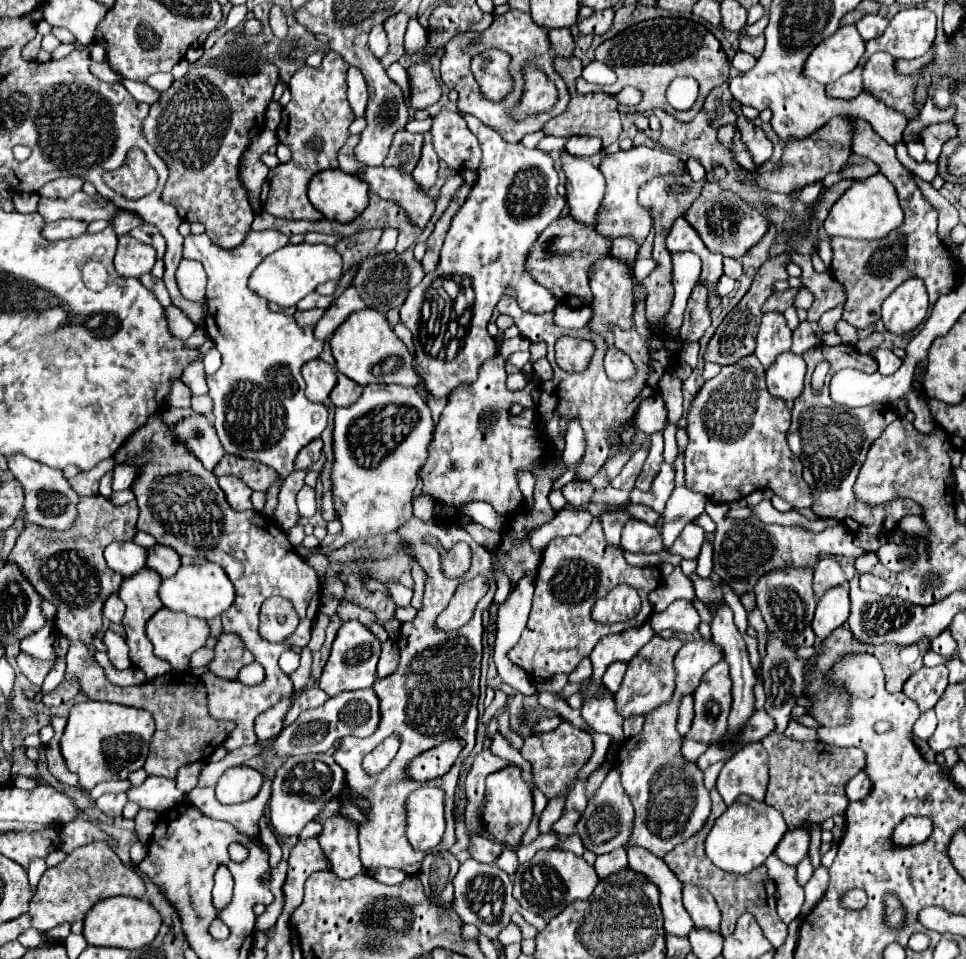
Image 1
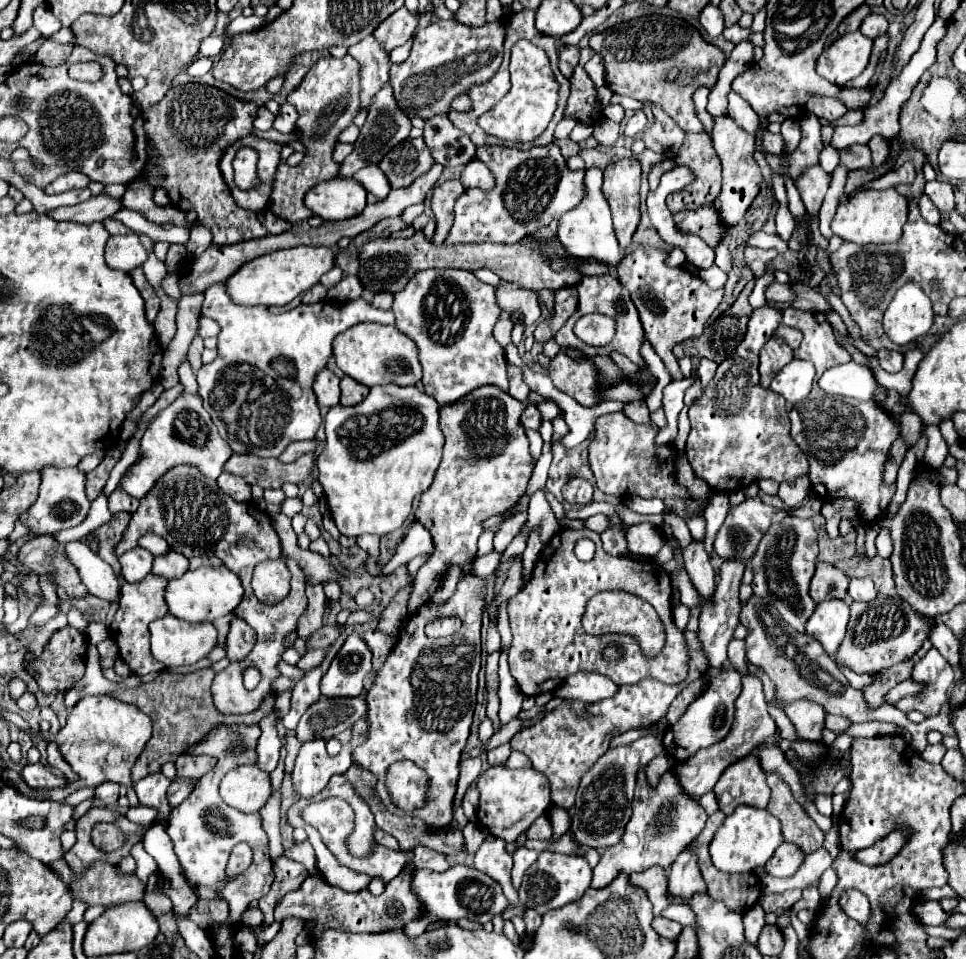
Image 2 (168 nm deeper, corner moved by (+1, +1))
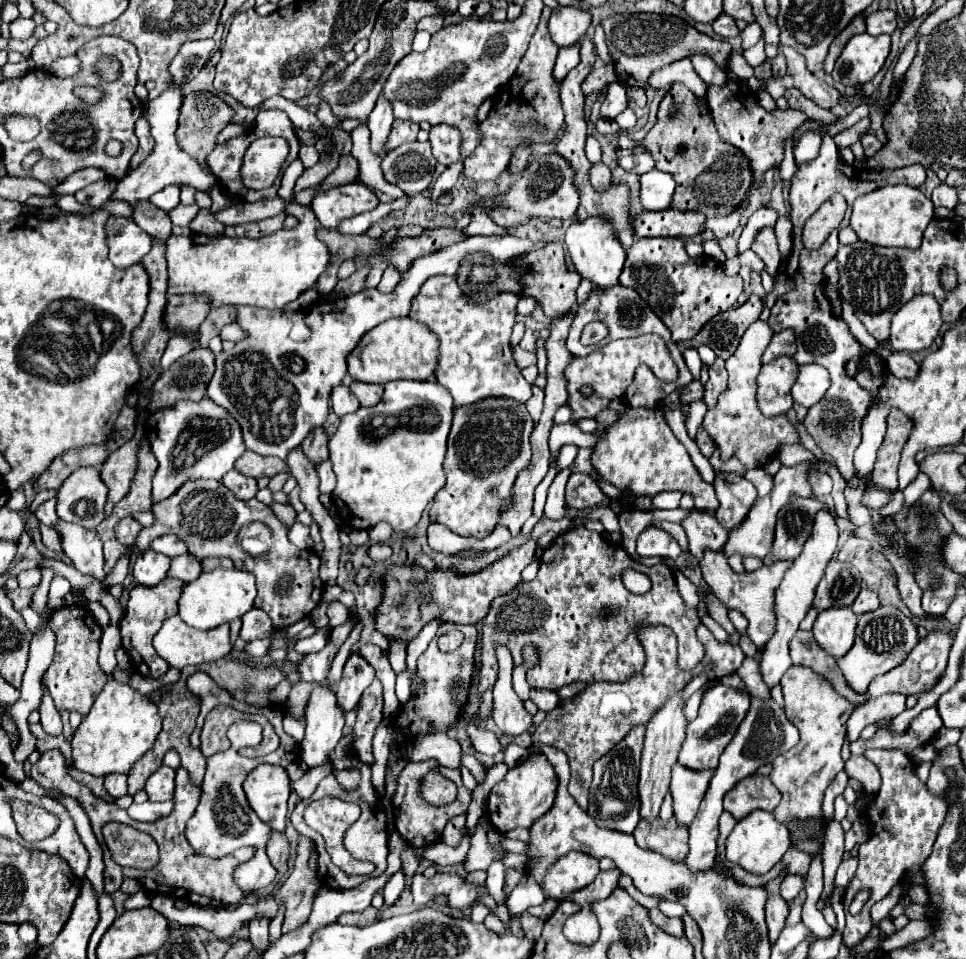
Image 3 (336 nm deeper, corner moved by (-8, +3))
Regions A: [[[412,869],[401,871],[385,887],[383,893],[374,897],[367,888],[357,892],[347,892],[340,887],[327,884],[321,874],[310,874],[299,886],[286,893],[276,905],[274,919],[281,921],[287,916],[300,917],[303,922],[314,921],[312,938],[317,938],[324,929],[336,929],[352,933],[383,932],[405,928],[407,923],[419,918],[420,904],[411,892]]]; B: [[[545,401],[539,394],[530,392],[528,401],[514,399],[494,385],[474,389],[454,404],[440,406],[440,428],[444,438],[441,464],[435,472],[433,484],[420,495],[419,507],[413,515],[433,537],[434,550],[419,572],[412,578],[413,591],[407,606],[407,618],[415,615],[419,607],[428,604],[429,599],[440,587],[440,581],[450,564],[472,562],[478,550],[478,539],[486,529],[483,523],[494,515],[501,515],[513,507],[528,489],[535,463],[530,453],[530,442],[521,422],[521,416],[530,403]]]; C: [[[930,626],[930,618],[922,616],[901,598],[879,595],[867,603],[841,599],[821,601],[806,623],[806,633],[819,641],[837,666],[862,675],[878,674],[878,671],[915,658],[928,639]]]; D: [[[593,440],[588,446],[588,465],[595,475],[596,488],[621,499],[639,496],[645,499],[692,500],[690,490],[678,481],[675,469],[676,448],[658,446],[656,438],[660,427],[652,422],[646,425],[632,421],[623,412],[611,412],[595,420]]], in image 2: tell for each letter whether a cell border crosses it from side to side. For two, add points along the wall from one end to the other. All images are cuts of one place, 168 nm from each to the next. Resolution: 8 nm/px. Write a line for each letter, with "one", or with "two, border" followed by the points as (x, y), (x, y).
A: one
B: one
C: two, border (849, 601), (849, 617), (844, 637), (835, 651), (834, 657)
D: one

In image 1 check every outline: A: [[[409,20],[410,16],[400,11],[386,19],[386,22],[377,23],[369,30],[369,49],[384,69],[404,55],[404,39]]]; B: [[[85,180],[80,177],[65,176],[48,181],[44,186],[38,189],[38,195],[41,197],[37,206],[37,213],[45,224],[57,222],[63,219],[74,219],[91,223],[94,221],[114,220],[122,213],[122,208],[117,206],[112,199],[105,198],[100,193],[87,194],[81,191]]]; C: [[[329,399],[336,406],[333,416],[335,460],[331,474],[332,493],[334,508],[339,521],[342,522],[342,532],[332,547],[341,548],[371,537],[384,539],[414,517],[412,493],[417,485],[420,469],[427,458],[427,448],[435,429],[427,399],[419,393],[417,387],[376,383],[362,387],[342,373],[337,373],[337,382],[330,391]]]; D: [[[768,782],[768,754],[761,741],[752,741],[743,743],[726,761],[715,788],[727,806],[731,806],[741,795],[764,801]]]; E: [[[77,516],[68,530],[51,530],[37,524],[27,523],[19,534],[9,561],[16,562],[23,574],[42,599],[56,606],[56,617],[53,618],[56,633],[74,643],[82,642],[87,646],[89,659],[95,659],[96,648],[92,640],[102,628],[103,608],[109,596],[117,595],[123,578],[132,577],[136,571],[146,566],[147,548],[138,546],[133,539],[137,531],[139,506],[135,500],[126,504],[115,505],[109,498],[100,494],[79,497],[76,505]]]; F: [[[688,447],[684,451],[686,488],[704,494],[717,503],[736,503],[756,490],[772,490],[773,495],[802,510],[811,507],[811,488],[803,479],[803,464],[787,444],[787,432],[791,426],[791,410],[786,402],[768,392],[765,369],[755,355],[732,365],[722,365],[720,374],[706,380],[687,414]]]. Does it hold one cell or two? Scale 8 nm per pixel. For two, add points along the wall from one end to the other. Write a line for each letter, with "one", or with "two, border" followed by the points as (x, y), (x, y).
A: two, border (383, 23), (388, 45), (379, 59)
B: two, border (80, 191), (78, 190), (64, 198), (41, 197)
C: two, border (363, 387), (360, 395), (350, 405), (336, 407)
D: one
E: two, border (132, 541), (114, 540), (103, 550), (107, 564), (123, 577)
F: one

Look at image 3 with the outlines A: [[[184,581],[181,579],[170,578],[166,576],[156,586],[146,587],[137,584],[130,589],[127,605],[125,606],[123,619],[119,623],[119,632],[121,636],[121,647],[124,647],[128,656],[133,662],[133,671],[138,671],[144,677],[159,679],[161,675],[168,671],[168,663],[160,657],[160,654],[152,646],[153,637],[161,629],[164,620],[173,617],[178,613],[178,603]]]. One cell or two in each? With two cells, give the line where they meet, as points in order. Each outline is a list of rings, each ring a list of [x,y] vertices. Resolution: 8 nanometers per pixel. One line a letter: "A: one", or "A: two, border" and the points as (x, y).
A: one

